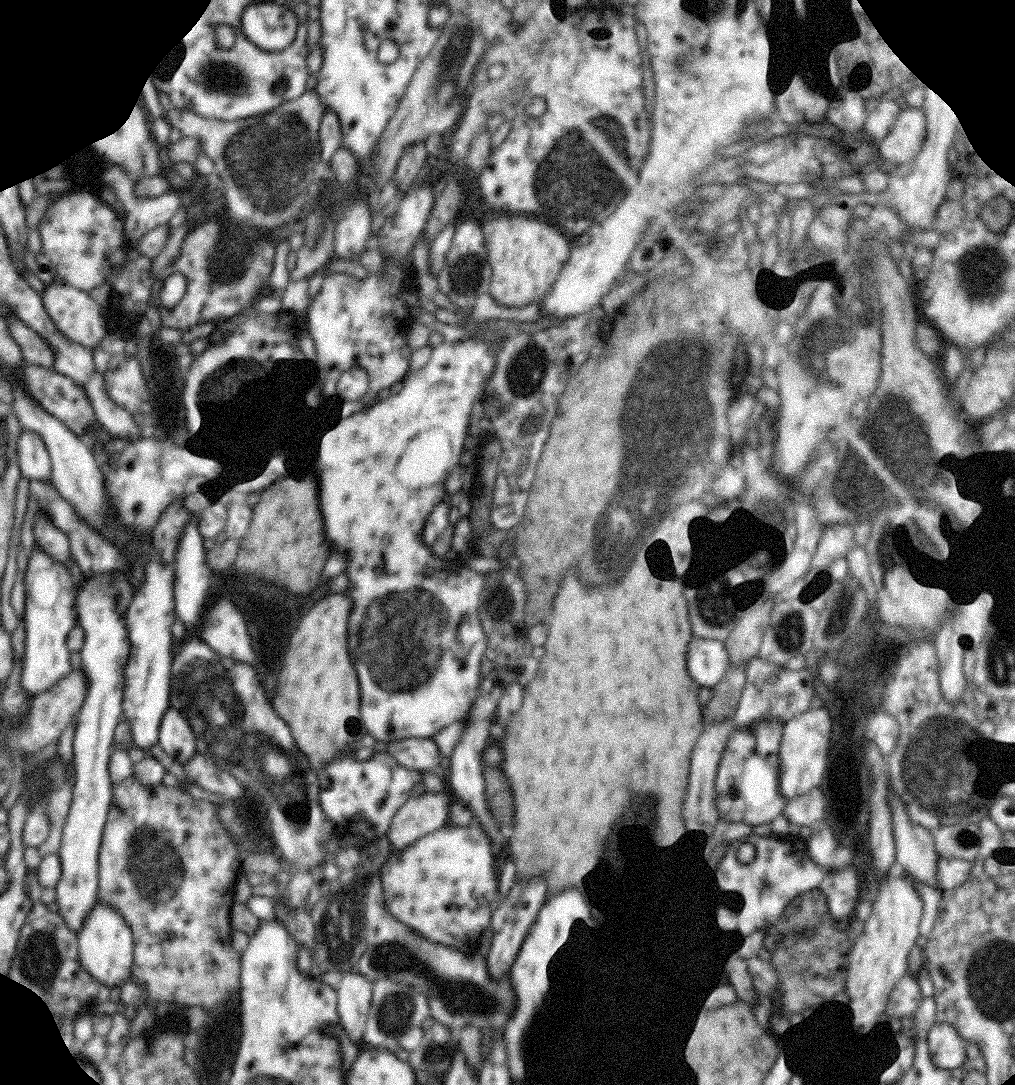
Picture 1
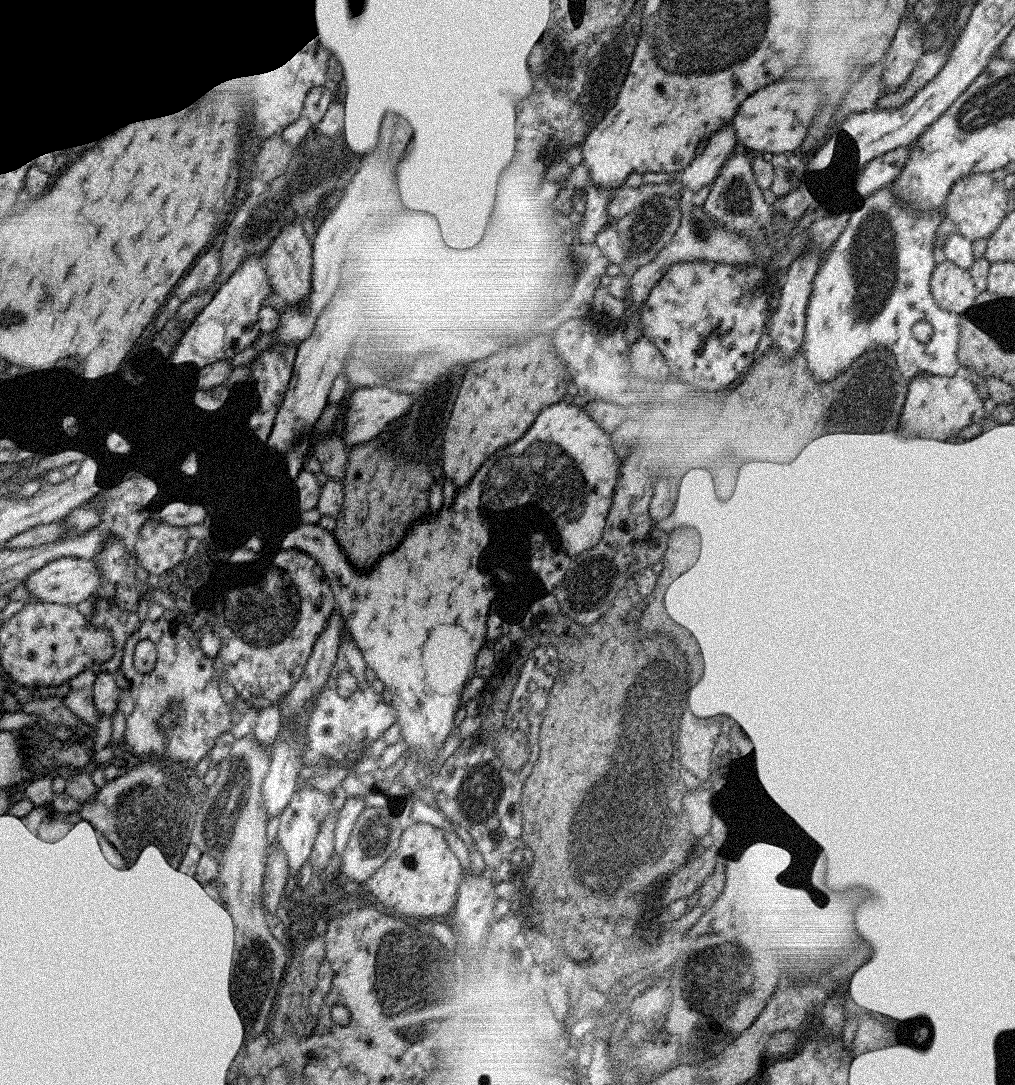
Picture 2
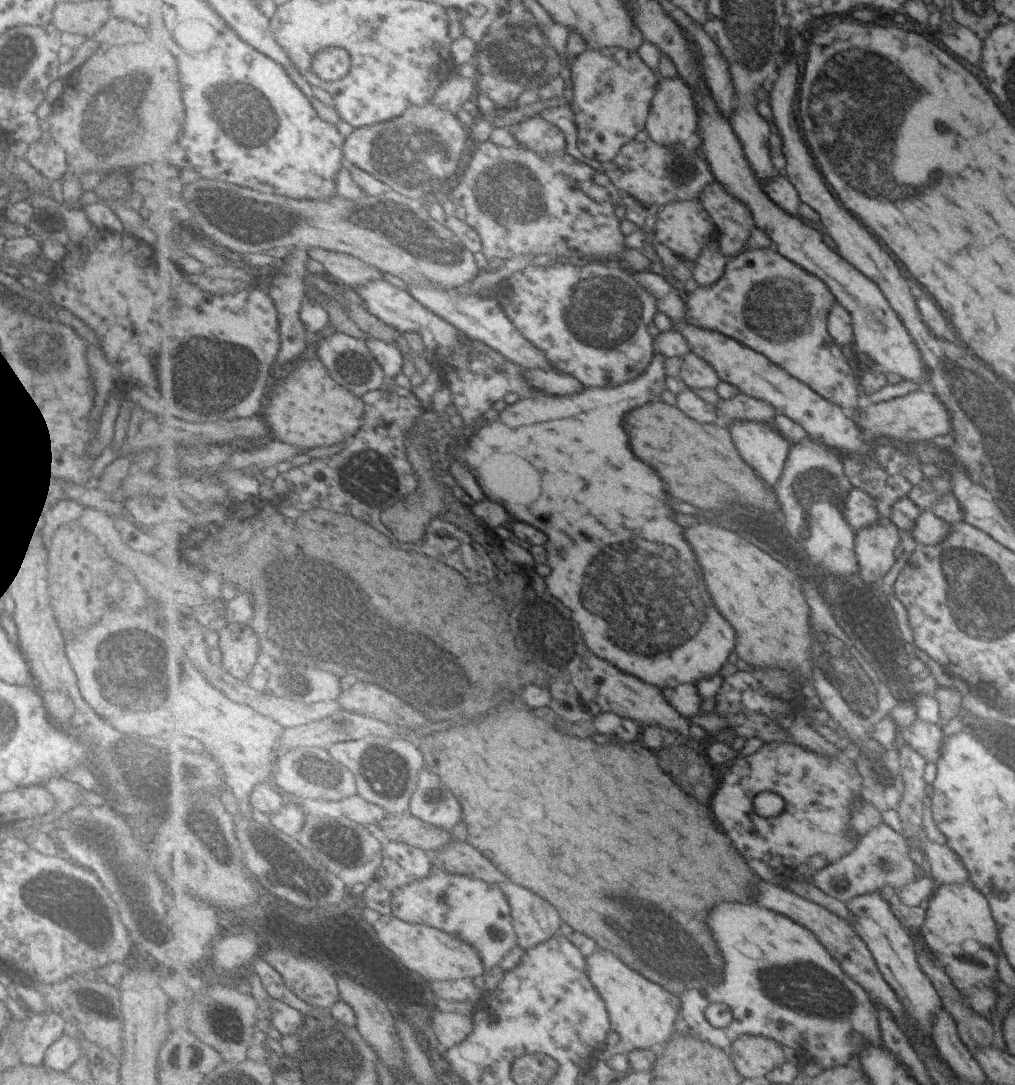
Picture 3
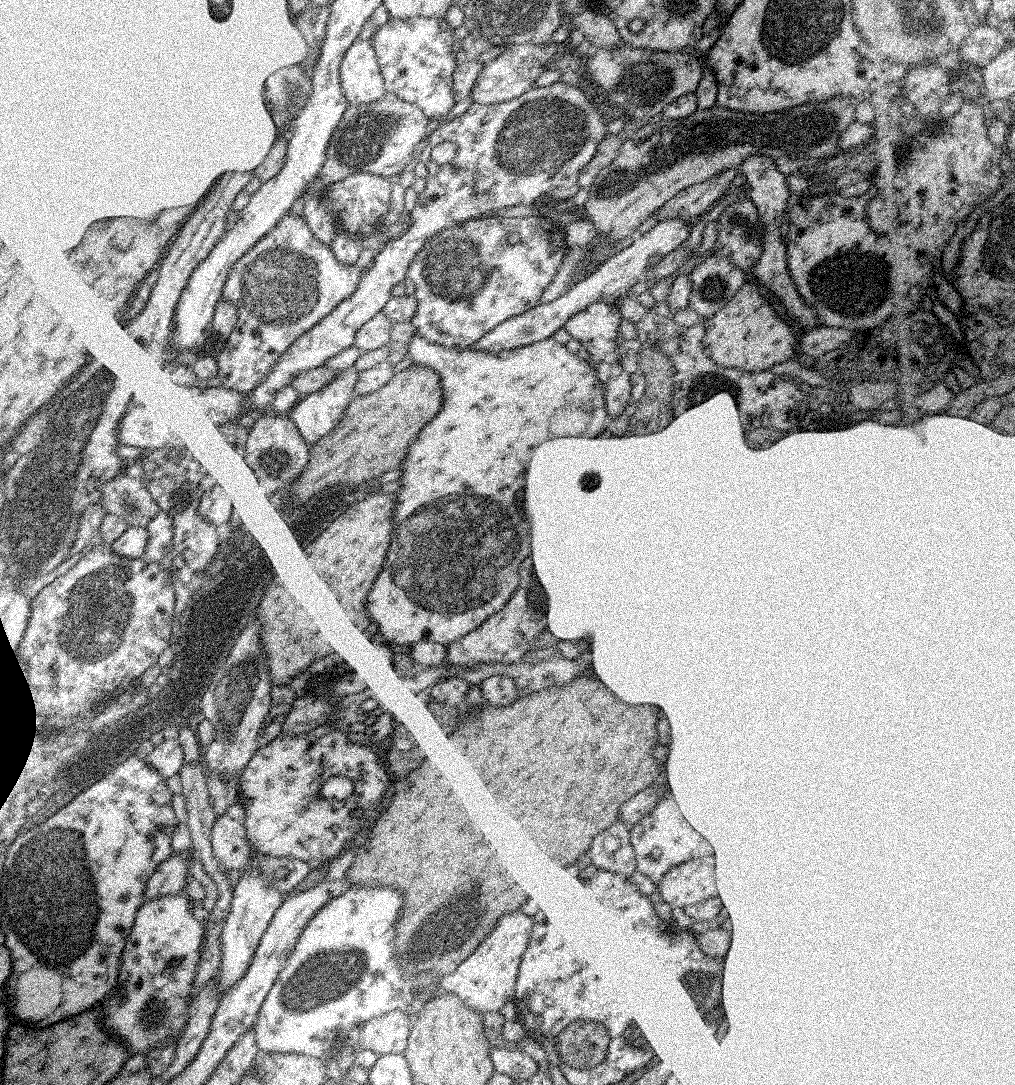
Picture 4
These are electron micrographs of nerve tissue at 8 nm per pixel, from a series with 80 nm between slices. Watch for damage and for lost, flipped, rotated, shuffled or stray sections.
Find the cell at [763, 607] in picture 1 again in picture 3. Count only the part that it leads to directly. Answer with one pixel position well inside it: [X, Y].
[403, 827]

